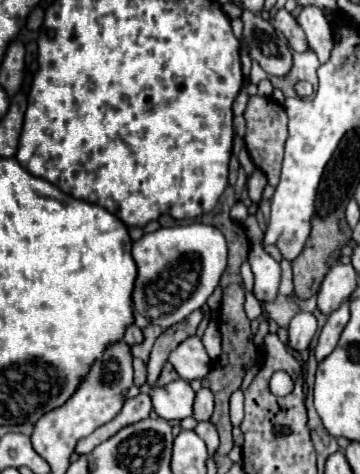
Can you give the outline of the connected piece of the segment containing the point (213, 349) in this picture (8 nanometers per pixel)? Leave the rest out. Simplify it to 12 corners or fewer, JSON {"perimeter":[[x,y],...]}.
{"perimeter":[[210,320],[202,342],[212,360],[221,354],[218,323]]}

